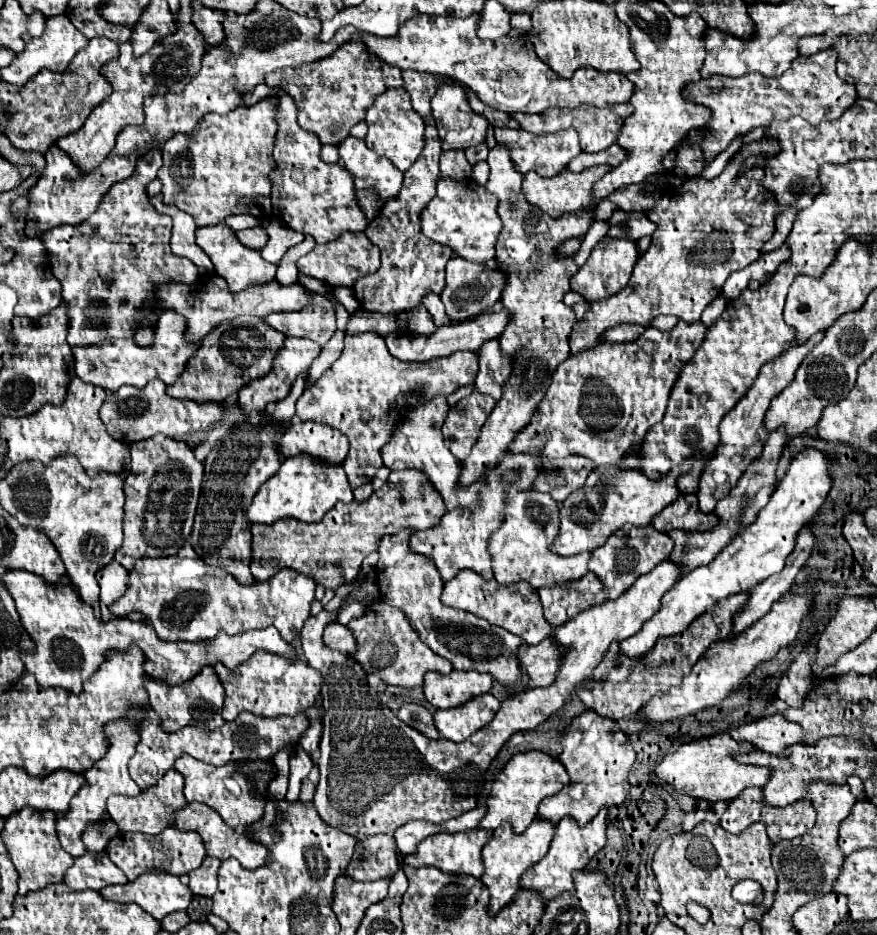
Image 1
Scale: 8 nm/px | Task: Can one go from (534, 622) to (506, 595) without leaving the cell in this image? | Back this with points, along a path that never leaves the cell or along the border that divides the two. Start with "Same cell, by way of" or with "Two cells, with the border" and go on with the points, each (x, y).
Same cell, by way of (520, 606)

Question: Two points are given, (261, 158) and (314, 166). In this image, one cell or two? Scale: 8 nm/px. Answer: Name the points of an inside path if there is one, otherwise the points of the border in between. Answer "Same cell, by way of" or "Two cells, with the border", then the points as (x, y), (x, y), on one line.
Two cells, with the border (271, 200), (272, 184), (270, 173), (276, 166), (275, 159), (272, 157), (272, 147), (275, 145), (276, 131), (278, 130), (276, 121)

